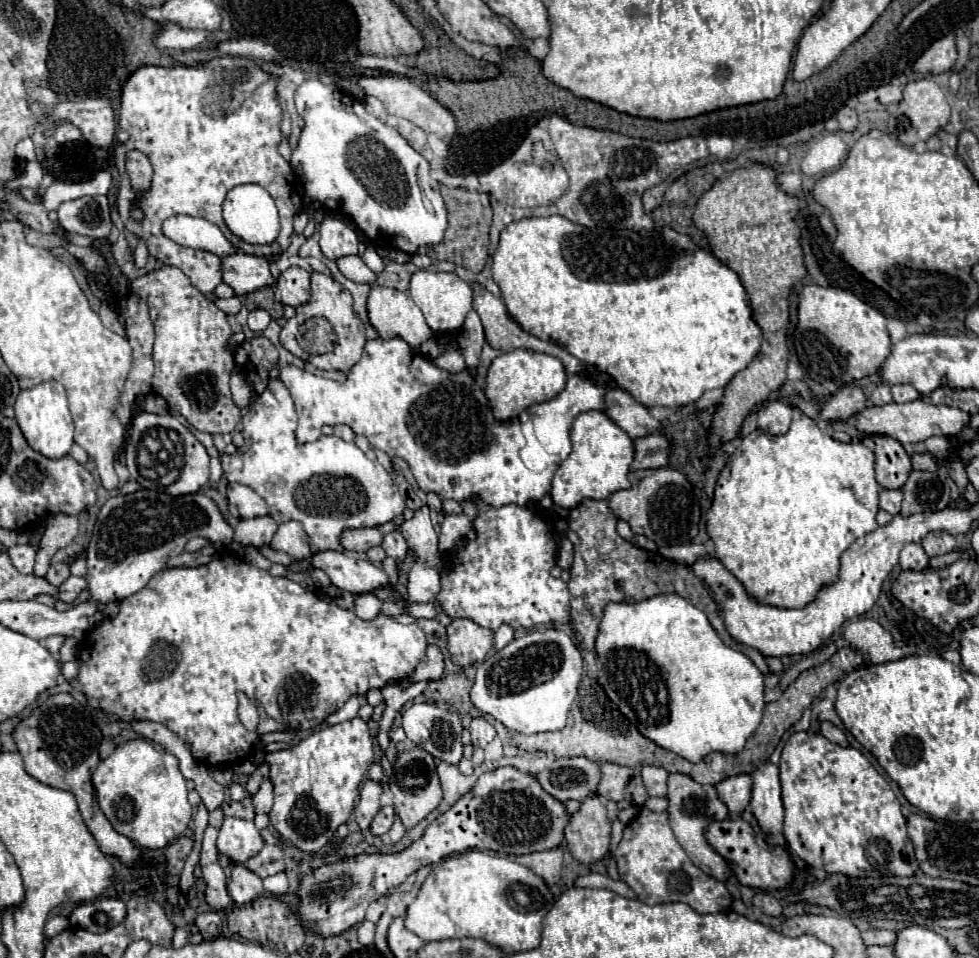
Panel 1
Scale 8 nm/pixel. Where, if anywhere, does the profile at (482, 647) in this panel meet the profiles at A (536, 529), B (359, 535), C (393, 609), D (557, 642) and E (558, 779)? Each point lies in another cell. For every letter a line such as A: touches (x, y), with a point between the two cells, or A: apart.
A: touches (474, 622)
B: apart
C: apart
D: touches (485, 658)
E: apart

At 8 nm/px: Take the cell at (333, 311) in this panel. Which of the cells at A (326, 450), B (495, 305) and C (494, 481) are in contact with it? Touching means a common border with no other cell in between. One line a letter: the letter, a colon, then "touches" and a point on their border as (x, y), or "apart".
A: apart
B: apart
C: touches (358, 359)

